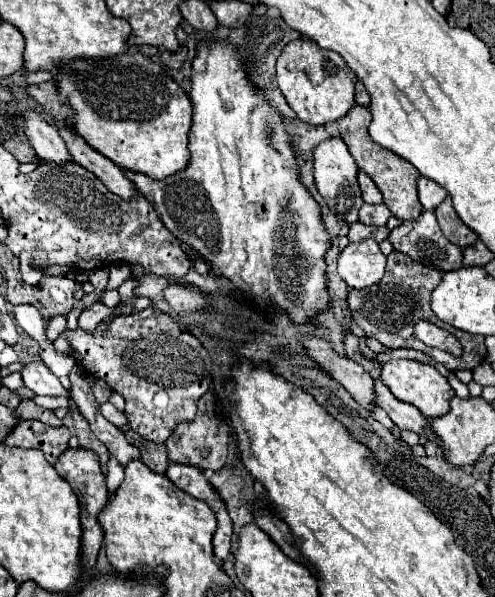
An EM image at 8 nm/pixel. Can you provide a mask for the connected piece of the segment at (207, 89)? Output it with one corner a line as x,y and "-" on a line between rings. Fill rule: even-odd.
225,40
197,42
189,96
193,102
189,168
161,182
127,170
125,174
135,182
137,190
153,202
167,230
171,230
177,240
197,250
215,276
227,278
249,298
263,298
265,306
287,312
289,320
295,324
315,324
319,312
329,304
325,252
331,246
331,238
323,226
321,206
299,180
295,150
279,112
265,102
259,90
251,88
247,68
237,48

